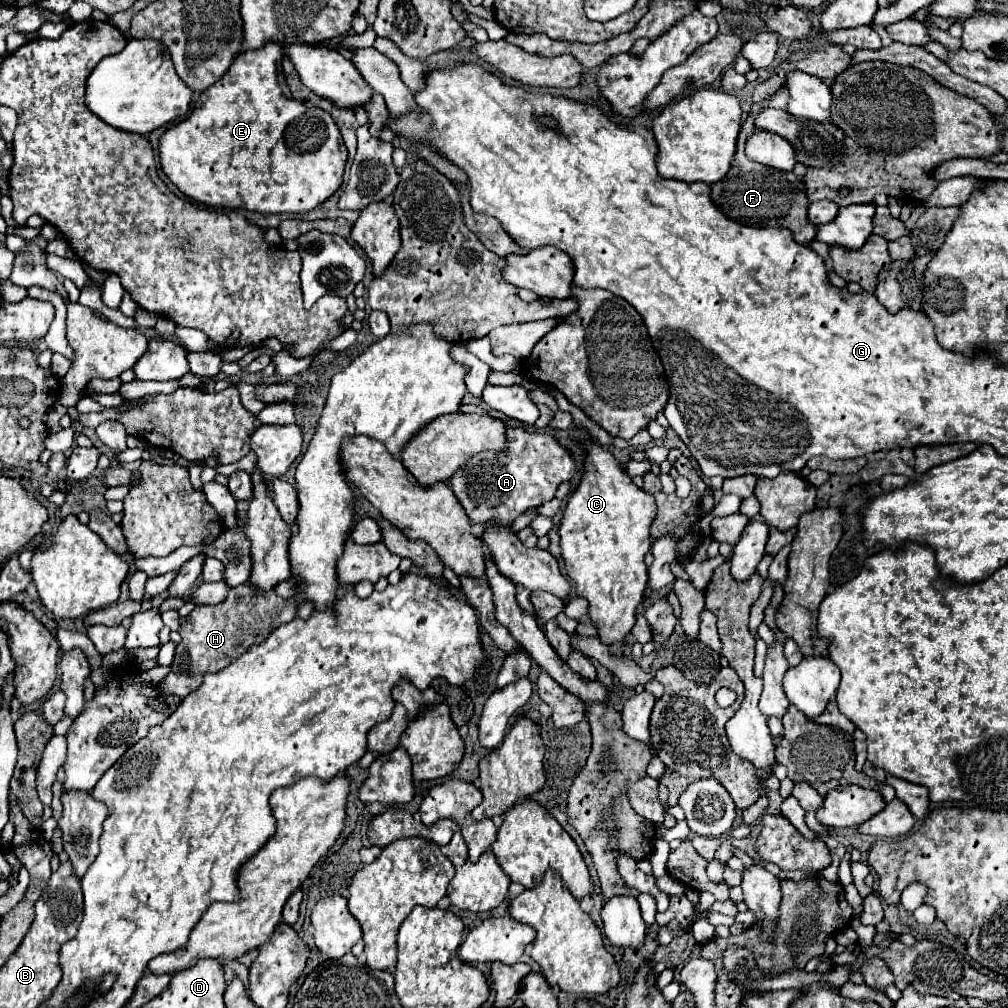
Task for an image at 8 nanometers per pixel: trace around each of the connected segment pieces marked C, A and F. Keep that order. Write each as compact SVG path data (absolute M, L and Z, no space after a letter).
M588 443L586 449L588 457L584 463L584 475L566 505L558 535L566 575L574 581L576 595L590 603L588 617L598 629L598 639L604 645L612 645L626 641L636 623L638 607L644 603L644 591L648 587L648 567L644 563L644 557L652 547L650 523L656 515L656 505L648 493L644 493L630 481L630 477L622 471L612 453L608 453L596 443Z
M524 427L510 429L508 443L510 447L506 453L474 455L450 479L452 491L472 523L484 525L490 519L512 523L522 511L554 499L558 485L576 475L574 455L546 431L528 431Z
M774 93L768 95L764 101L752 105L752 111L750 111L748 119L744 121L738 135L736 157L734 157L732 169L728 171L728 175L724 179L720 179L718 183L712 185L712 201L718 209L722 209L730 219L734 219L738 223L752 225L752 227L788 227L794 233L794 239L798 243L810 243L816 237L816 227L808 219L808 203L804 203L804 199L800 197L800 195L804 195L802 189L796 189L796 187L804 187L804 183L794 173L784 173L784 171L778 171L772 167L760 165L756 161L750 161L744 153L746 139L756 129L754 119L758 117L760 111L766 109L766 105L772 97L774 97Z

